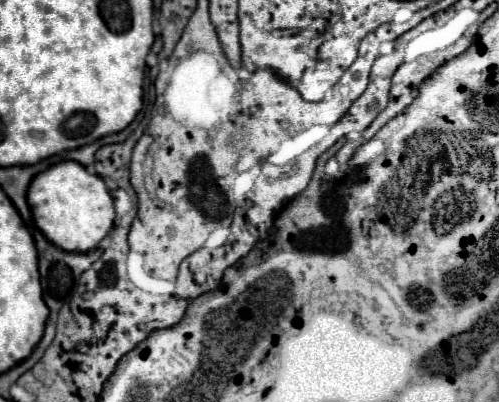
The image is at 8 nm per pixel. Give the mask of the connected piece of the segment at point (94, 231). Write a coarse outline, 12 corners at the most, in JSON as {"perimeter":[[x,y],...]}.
{"perimeter":[[77,161],[41,171],[33,219],[55,247],[93,251],[113,227],[107,185]]}

